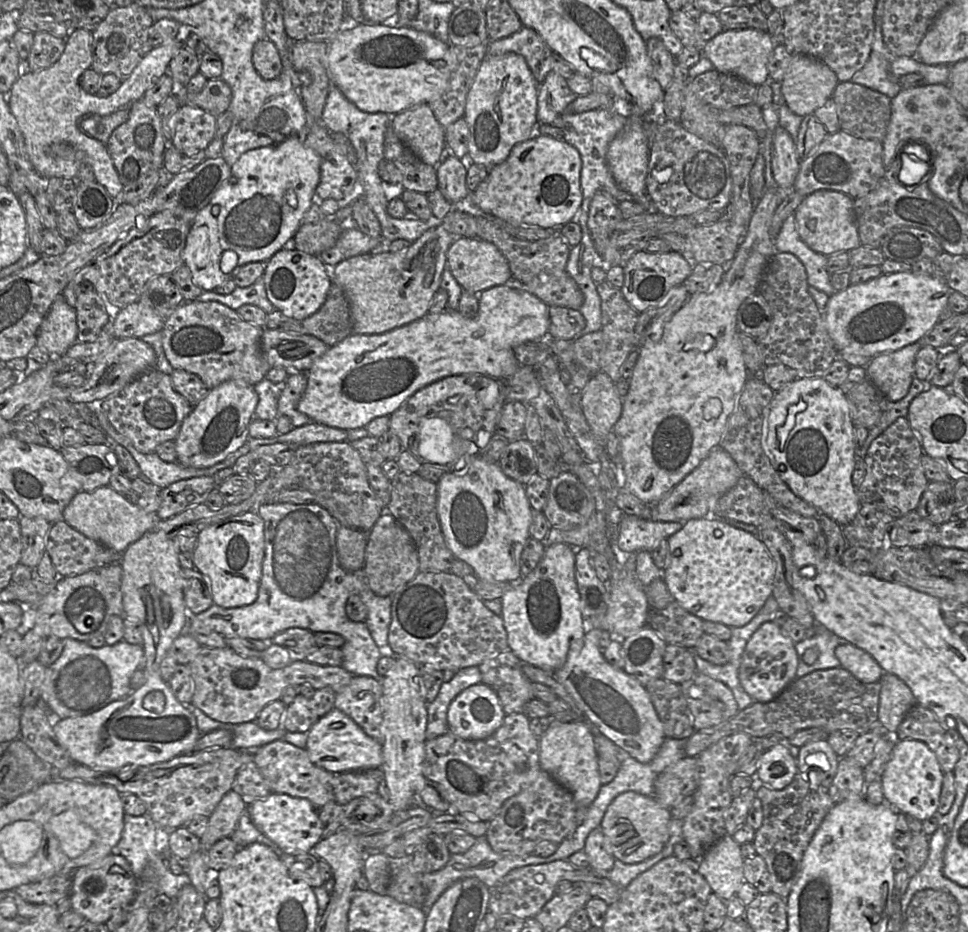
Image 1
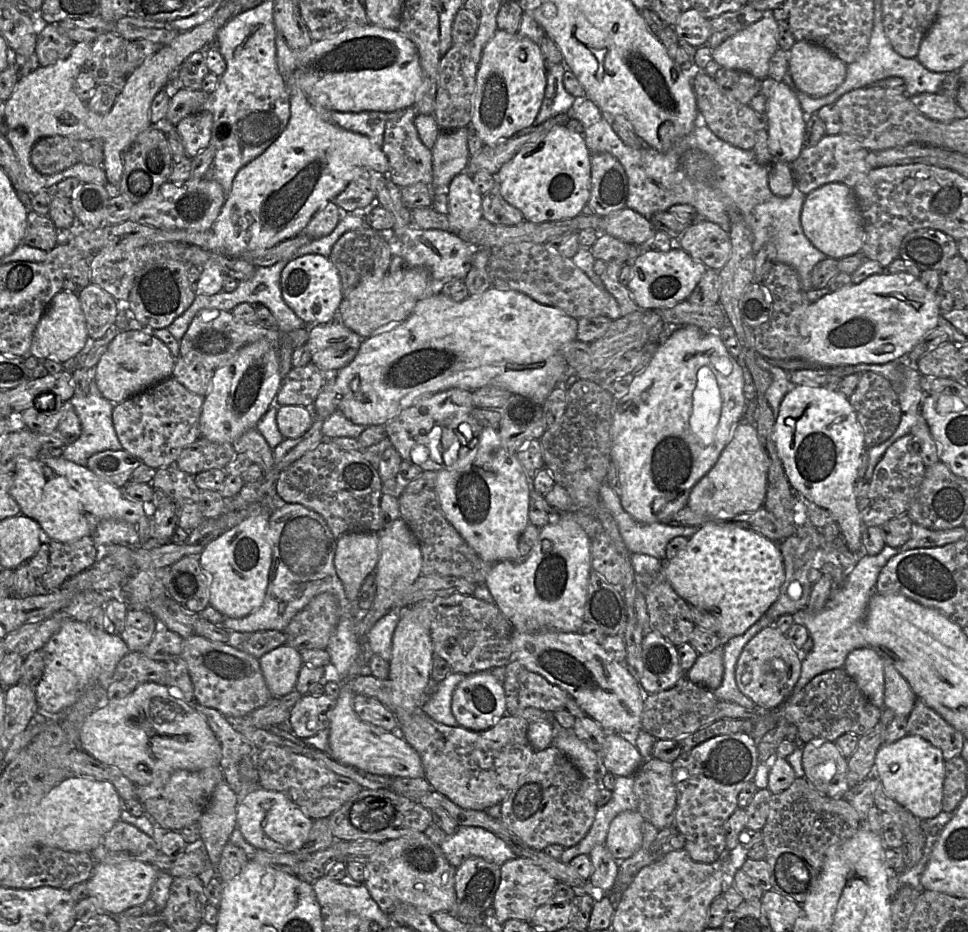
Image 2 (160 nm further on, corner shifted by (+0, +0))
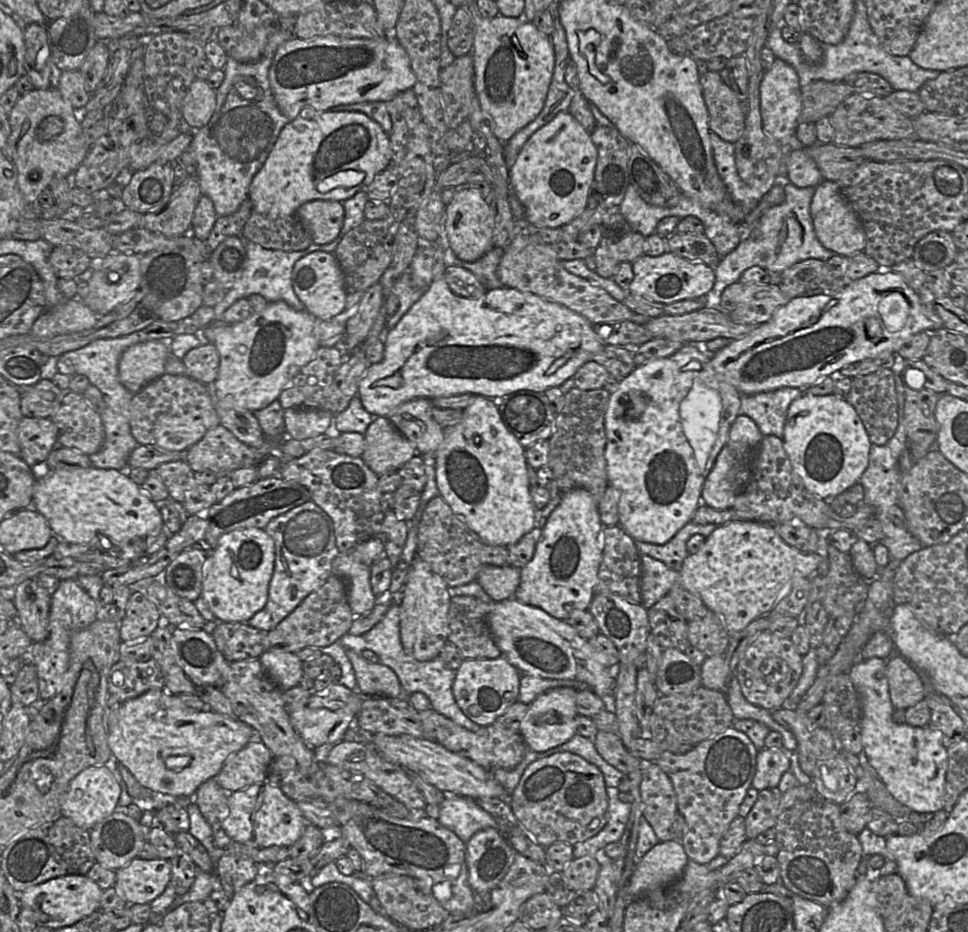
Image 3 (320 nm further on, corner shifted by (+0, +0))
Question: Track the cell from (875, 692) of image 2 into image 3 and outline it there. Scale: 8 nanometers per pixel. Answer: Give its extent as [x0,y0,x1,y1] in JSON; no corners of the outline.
[849,657,948,813]

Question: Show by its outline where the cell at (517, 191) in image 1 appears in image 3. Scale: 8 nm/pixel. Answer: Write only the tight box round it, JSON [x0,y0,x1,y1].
[509,111,597,228]

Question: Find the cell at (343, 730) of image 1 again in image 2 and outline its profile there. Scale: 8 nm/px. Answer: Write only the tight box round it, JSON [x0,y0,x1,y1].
[329,683,425,777]

